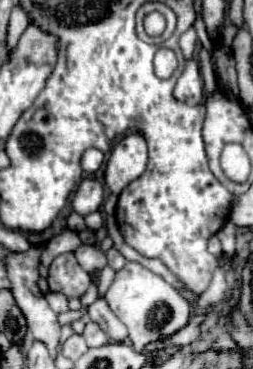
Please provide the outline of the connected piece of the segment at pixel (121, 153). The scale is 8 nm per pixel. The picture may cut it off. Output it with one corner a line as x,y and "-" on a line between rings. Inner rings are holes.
141,134
125,136
113,150
105,168
105,184
113,194
139,178
147,166
147,144

